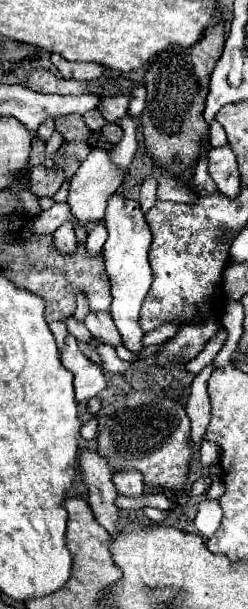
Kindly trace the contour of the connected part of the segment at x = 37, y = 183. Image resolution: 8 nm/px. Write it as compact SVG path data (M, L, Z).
M45 165L33 167L33 169L29 169L29 177L33 179L31 191L35 191L35 195L39 195L39 197L45 197L45 195L53 197L65 181L65 173L57 165L53 165L51 169Z

